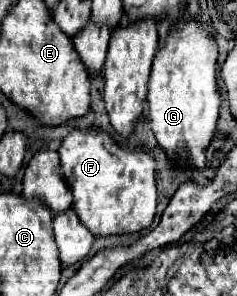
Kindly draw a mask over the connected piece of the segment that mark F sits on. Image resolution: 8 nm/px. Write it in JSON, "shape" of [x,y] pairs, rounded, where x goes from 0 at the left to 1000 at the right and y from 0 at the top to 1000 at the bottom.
{"shape":[[[418,422],[308,436],[249,503],[266,591],[308,645],[308,706],[401,794],[561,787],[629,767],[662,699],[654,530],[620,497],[511,497]]]}

